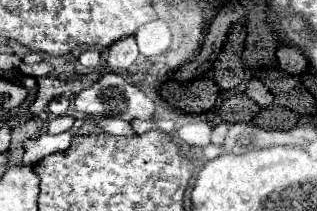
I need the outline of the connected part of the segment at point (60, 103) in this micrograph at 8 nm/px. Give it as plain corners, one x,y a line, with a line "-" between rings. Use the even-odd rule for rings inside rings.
60,96
60,98
50,100
48,110
50,110
54,116
64,116
64,114
66,114
66,110
68,110
68,106
70,106
70,100
68,100
68,98
64,98
64,96

